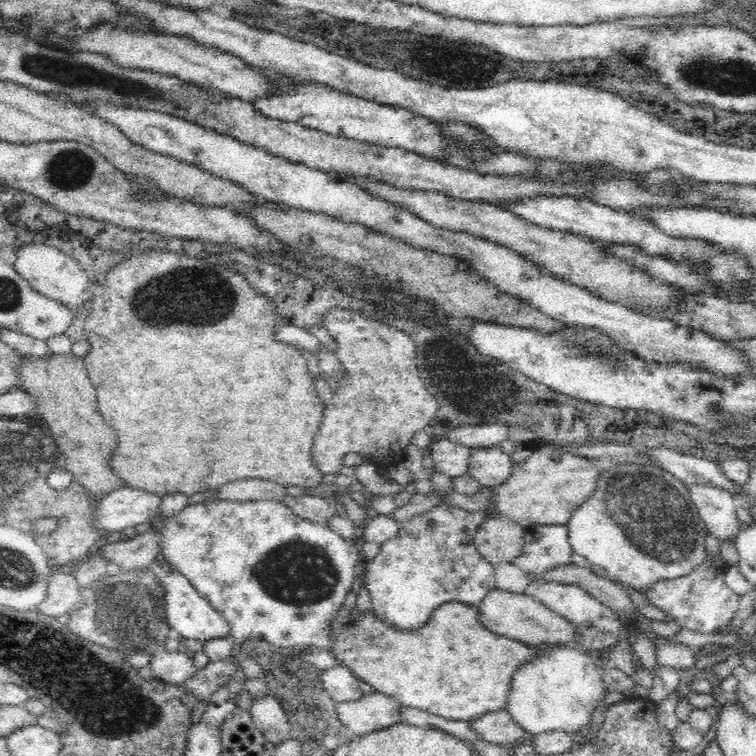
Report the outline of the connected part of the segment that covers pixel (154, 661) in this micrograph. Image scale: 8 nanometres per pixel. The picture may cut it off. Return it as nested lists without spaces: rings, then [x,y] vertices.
[[[167,652],[151,654],[151,663],[147,666],[153,678],[160,681],[183,686],[202,669],[196,668],[188,652]]]

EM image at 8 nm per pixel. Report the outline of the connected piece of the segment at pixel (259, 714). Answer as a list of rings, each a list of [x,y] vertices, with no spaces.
[[[270,695],[253,700],[248,712],[256,727],[274,746],[285,740],[294,739],[288,716],[275,697]]]

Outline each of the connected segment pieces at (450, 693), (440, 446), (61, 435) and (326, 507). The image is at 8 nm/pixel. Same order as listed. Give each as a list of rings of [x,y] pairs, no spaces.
[[[458,603],[443,604],[431,616],[431,620],[418,631],[398,631],[376,619],[372,610],[362,612],[356,606],[345,605],[336,615],[334,635],[335,646],[332,655],[355,677],[367,683],[374,692],[392,696],[404,705],[438,714],[448,720],[472,721],[490,712],[505,709],[512,694],[516,671],[527,667],[532,660],[544,656],[541,648],[514,640],[500,633],[492,632],[483,623],[478,606]]]
[[[439,438],[432,443],[429,452],[435,471],[452,477],[459,477],[468,474],[472,466],[474,449],[448,438]]]
[[[71,352],[56,353],[51,359],[30,356],[29,360],[18,372],[22,383],[16,390],[29,391],[36,399],[35,413],[44,422],[40,426],[52,431],[52,438],[65,454],[64,468],[72,474],[72,480],[85,487],[91,498],[97,499],[126,487],[126,482],[111,467],[111,458],[118,446],[116,430],[104,424],[104,418],[98,414],[96,388],[90,382],[83,359]]]
[[[302,494],[300,496],[287,496],[283,503],[288,505],[296,516],[313,522],[328,526],[330,518],[333,516],[330,510],[329,500],[317,497],[316,495]]]

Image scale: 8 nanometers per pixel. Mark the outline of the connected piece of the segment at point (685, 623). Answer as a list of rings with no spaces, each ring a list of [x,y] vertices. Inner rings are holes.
[[[708,556],[702,566],[696,568],[692,574],[658,581],[651,586],[651,591],[647,592],[647,600],[671,616],[680,629],[714,634],[718,628],[726,626],[734,618],[740,600],[725,583],[725,573],[718,573],[714,565]]]

